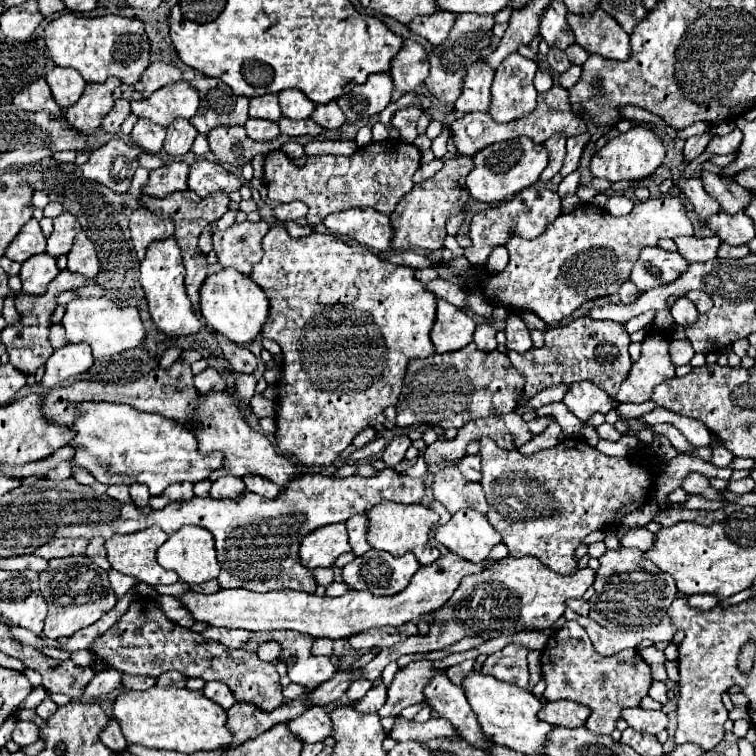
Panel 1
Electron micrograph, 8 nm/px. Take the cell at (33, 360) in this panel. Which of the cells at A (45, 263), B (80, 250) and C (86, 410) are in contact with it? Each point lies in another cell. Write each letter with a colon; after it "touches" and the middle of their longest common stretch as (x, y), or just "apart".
A: touches (45, 290)
B: touches (79, 275)
C: apart

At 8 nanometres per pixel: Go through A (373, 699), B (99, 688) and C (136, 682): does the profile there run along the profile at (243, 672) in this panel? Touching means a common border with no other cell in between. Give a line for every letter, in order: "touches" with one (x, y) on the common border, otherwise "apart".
A: apart
B: touches (111, 668)
C: touches (139, 674)

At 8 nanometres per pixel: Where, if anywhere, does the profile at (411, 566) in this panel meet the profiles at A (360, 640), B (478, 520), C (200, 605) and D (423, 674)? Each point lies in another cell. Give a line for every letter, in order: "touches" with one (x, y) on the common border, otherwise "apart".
A: apart
B: apart
C: touches (388, 595)
D: apart

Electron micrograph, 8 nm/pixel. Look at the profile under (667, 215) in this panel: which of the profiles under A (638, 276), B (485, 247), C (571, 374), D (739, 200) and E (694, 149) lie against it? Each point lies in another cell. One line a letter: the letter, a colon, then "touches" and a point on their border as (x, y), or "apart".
A: touches (638, 257)
B: touches (537, 236)
C: touches (556, 325)
D: apart
E: apart

